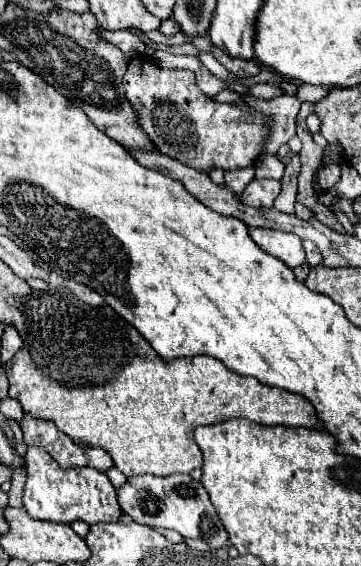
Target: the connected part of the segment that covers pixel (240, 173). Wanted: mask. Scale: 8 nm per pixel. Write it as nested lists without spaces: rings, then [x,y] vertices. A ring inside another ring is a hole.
[[[241,168],[235,172],[225,172],[225,184],[235,192],[243,194],[245,186],[255,178],[255,168]]]

